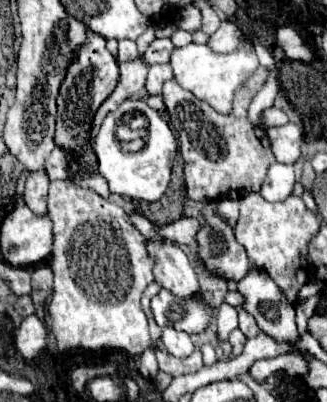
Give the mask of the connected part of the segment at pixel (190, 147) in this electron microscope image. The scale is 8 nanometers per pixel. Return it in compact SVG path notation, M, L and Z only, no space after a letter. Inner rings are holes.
M263 66L251 76L251 82L245 82L237 94L233 112L229 116L215 112L207 102L199 100L191 92L183 90L175 80L167 80L163 84L163 100L169 112L169 120L173 130L177 132L179 140L179 152L185 160L185 186L187 196L191 200L199 202L211 202L211 200L239 200L251 192L259 192L263 178L267 174L267 168L271 162L275 162L271 144L267 134L253 126L247 118L247 108L255 92L261 90L263 82L267 78L267 70Z

